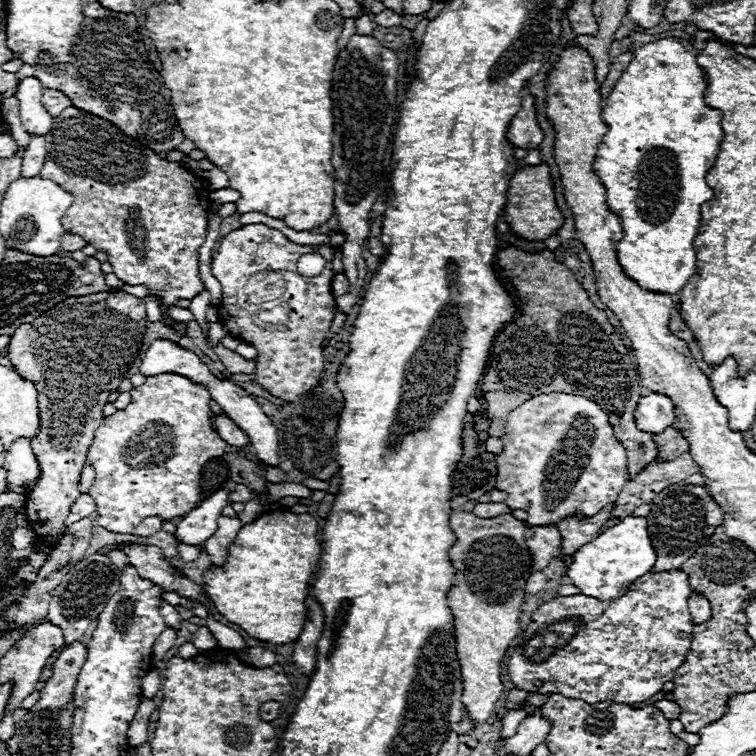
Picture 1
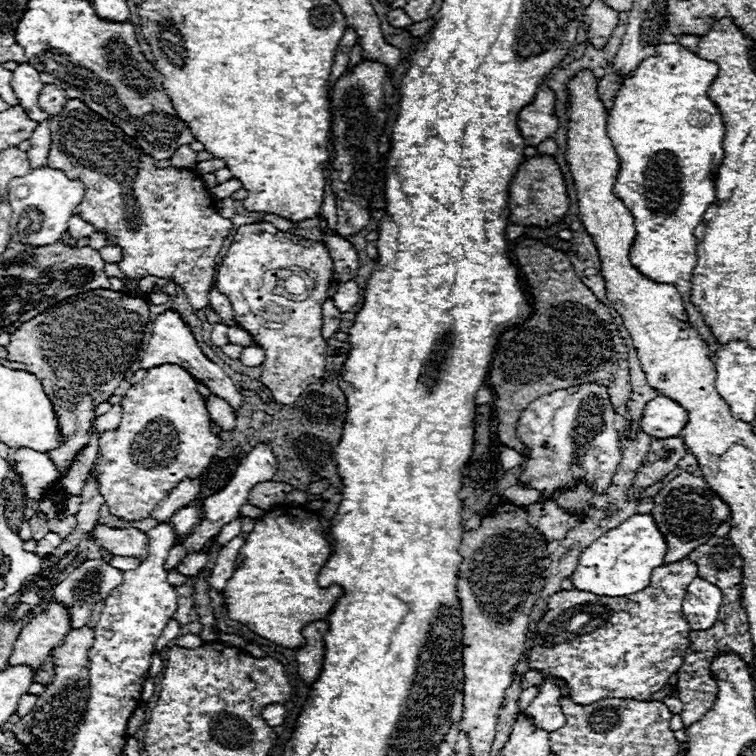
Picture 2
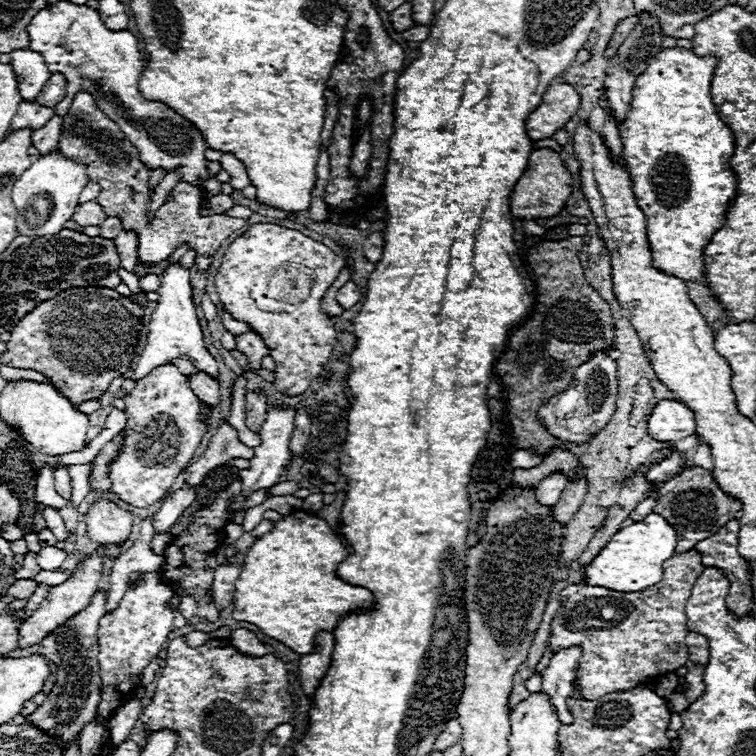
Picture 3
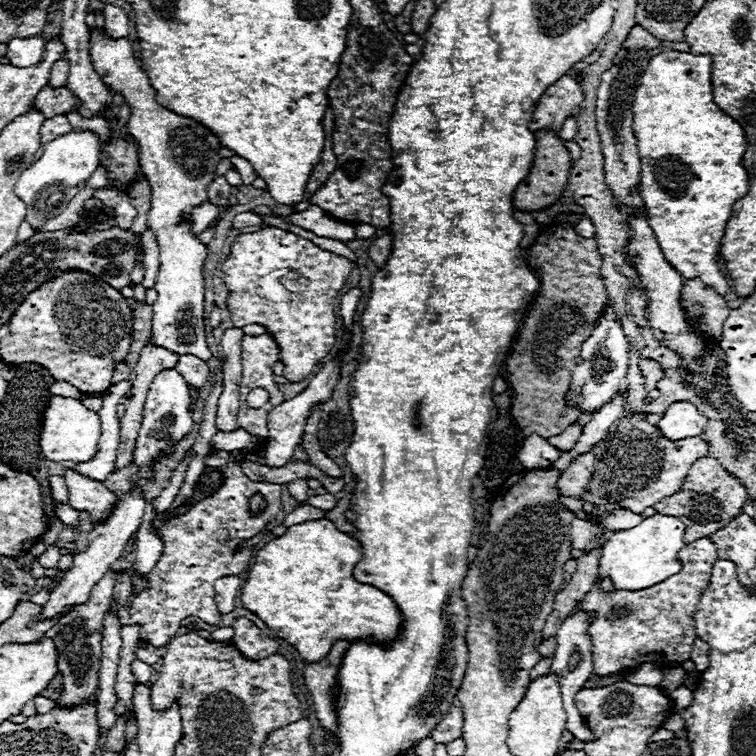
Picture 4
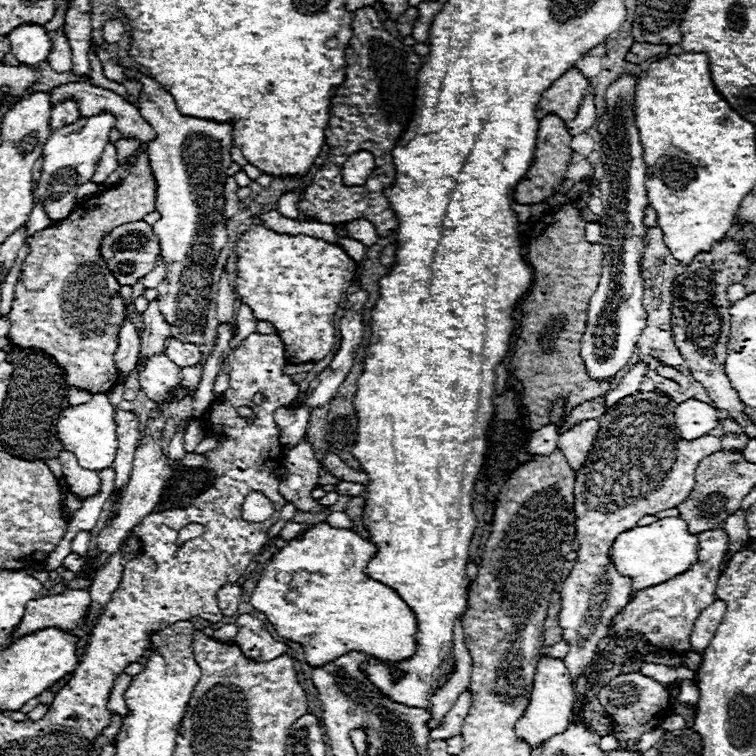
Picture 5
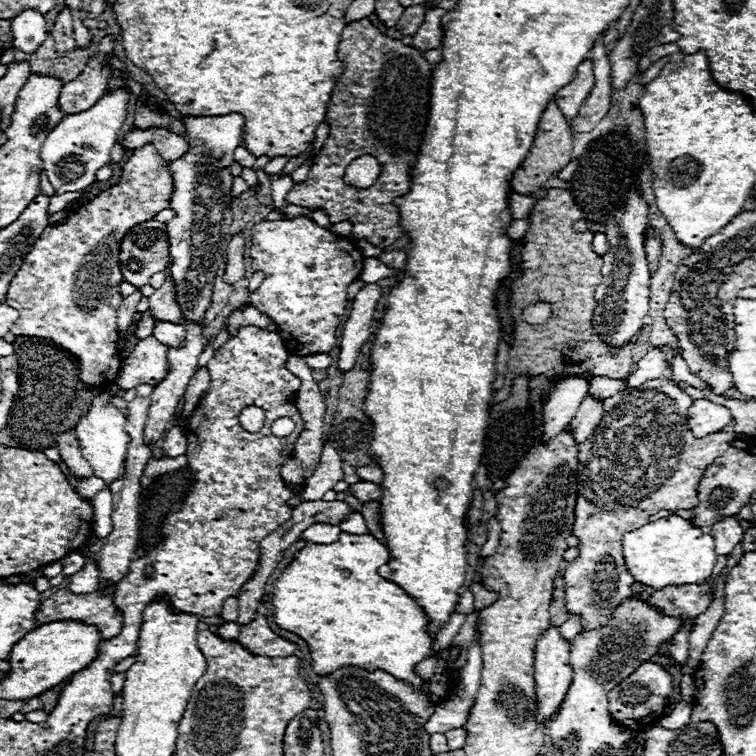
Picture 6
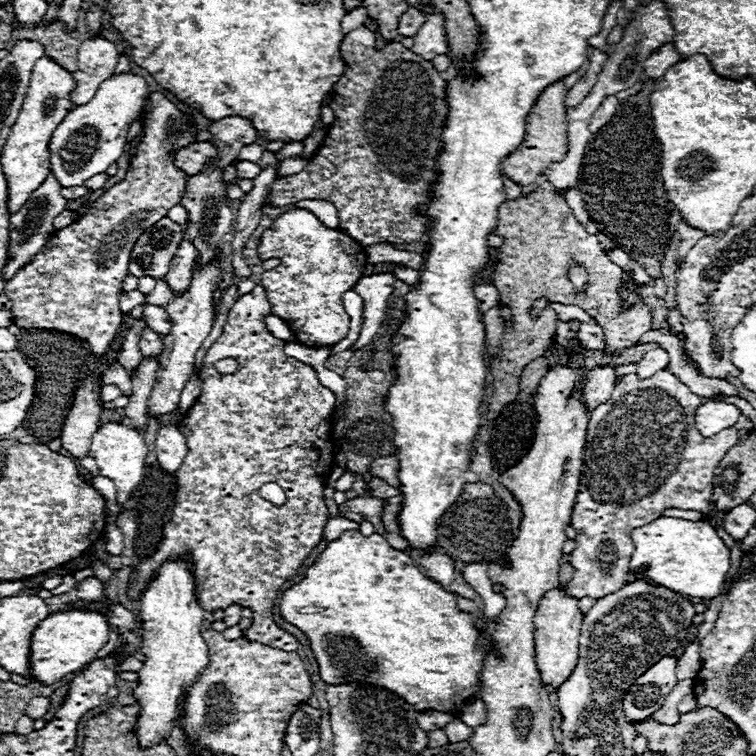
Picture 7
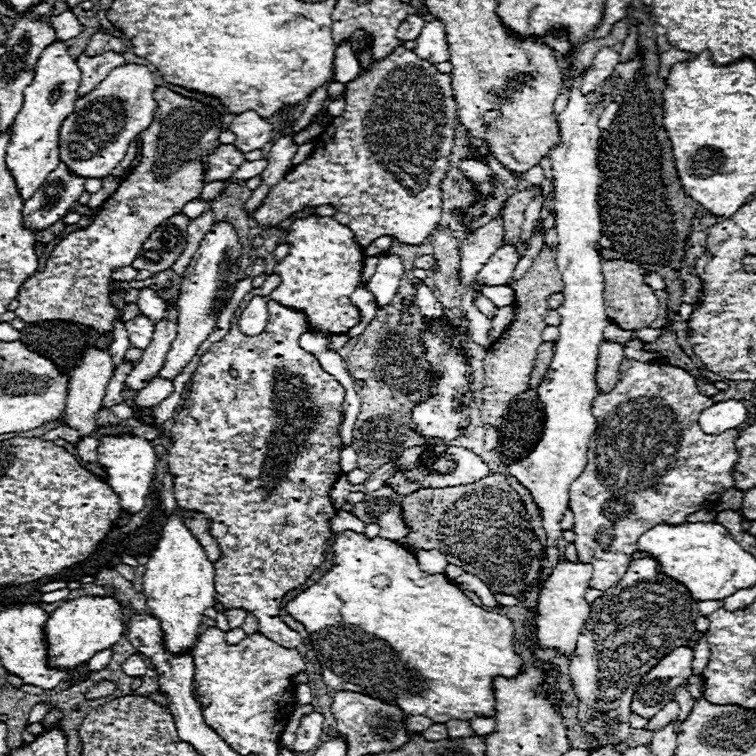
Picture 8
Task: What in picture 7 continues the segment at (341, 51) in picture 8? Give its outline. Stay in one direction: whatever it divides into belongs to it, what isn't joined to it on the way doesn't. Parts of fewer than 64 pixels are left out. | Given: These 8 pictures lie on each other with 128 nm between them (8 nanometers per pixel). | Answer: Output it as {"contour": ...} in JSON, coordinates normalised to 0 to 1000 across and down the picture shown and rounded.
{"contour":[[[471,11],[471,13],[466,13],[463,19],[458,19],[458,21],[452,24],[452,42],[460,45],[460,42],[471,40],[474,34],[479,34],[484,26],[487,26],[484,13],[481,13],[481,11]]]}

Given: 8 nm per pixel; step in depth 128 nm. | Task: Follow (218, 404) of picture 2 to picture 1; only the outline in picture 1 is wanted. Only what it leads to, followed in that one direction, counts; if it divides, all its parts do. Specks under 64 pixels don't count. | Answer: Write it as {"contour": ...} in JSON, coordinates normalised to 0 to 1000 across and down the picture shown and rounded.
{"contour":[[[286,548],[283,563],[286,563],[286,571],[291,574],[291,579],[296,579],[296,585],[302,585],[304,590],[323,590],[328,585],[328,577],[299,548],[296,550]]]}

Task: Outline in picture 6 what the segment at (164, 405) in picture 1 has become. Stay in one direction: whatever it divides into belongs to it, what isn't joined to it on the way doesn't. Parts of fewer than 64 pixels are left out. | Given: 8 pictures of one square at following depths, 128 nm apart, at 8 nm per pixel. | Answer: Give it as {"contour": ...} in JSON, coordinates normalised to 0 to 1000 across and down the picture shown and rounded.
{"contour":[[[204,444],[185,450],[177,466],[161,479],[159,492],[153,497],[153,508],[161,511],[164,516],[190,505],[206,511],[222,492],[220,463],[222,460],[214,452],[209,452]]]}

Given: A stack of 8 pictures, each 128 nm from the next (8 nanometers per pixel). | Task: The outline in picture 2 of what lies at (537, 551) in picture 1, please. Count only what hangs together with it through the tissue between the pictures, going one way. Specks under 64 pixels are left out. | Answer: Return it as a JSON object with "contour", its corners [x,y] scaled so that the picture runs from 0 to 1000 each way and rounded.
{"contour":[[[733,661],[722,667],[701,667],[698,669],[698,690],[709,696],[712,701],[720,701],[720,709],[725,717],[746,712],[746,706],[754,701],[751,696],[754,680],[743,675]]]}

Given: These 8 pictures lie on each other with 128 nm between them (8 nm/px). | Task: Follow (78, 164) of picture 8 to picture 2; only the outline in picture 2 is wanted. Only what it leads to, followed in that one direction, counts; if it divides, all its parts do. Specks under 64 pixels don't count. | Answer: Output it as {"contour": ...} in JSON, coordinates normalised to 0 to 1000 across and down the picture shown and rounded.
{"contour":[[[63,220],[45,222],[34,233],[19,235],[11,251],[11,267],[16,272],[16,317],[42,325],[77,320],[90,304],[95,278],[111,262],[111,249],[114,246],[106,238],[93,238],[82,225],[71,225]]]}

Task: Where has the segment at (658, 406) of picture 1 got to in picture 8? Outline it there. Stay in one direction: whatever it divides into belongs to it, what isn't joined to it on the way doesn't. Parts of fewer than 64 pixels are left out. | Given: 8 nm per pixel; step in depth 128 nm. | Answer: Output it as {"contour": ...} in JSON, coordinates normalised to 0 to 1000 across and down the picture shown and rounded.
{"contour":[[[979,529],[947,532],[931,548],[926,548],[923,558],[934,574],[955,574],[960,569],[976,566],[989,553],[989,540]]]}

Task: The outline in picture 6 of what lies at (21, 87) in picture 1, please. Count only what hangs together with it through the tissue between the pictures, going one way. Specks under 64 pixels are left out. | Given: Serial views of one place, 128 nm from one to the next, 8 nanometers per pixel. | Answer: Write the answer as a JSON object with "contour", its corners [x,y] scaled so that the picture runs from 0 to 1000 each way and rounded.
{"contour":[[[34,11],[16,24],[19,61],[24,61],[29,69],[45,69],[61,53],[61,45],[61,26],[50,13]]]}

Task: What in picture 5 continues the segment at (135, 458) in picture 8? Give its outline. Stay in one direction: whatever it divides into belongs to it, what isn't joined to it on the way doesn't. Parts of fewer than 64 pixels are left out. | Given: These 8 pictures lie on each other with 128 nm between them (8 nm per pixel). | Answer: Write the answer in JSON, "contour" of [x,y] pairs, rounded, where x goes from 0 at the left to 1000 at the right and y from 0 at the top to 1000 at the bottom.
{"contour":[[[122,521],[119,532],[87,540],[77,553],[74,569],[85,593],[101,601],[106,616],[116,622],[138,622],[148,616],[156,595],[156,577],[151,556],[151,534],[146,534],[143,521]]]}

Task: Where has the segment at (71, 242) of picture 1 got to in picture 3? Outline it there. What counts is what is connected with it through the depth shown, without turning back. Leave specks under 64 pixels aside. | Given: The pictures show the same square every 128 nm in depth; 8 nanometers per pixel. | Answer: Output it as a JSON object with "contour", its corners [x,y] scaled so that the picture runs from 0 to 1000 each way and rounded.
{"contour":[[[119,265],[101,275],[95,291],[103,294],[106,299],[132,299],[140,291],[140,283],[138,283],[138,278],[132,278],[130,267]]]}

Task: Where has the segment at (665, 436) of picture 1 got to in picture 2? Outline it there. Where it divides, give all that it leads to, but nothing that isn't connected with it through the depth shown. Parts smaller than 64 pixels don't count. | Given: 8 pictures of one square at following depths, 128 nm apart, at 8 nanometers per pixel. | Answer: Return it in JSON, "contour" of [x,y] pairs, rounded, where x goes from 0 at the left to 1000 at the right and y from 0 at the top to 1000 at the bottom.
{"contour":[[[878,579],[865,582],[860,587],[857,603],[844,622],[836,646],[831,648],[831,659],[844,659],[857,643],[873,638],[884,624],[889,624],[897,614],[897,608],[907,601],[907,590],[902,579]]]}

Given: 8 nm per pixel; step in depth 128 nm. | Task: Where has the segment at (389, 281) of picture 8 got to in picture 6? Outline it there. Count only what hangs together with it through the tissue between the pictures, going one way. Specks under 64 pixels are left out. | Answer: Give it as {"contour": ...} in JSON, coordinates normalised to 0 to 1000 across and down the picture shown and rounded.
{"contour":[[[484,376],[474,389],[471,397],[463,402],[460,426],[452,431],[452,452],[450,452],[450,471],[447,487],[452,492],[463,489],[471,481],[471,471],[479,455],[492,442],[492,423],[497,413],[497,402],[505,392],[505,381],[500,376]]]}

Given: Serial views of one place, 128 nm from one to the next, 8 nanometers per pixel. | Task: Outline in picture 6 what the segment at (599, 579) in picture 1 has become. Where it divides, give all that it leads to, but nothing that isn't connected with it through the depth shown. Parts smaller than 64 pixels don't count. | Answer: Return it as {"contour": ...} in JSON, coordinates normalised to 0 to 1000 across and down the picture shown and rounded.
{"contour":[[[899,683],[873,685],[857,690],[844,701],[825,706],[823,712],[825,741],[841,770],[876,780],[878,775],[902,775],[902,772],[929,772],[939,765],[947,746],[944,712],[929,698],[913,693]]]}

